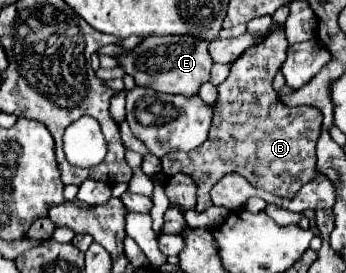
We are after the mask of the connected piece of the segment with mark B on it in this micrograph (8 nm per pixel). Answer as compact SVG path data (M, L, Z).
M278 27L266 41L248 47L230 67L228 79L218 85L218 101L214 107L214 119L208 133L208 139L196 147L194 151L174 151L162 159L162 173L174 175L174 173L186 173L190 175L198 185L198 205L196 211L204 211L212 207L212 201L208 201L210 189L222 179L226 173L240 173L246 175L246 179L264 191L270 191L280 197L294 197L302 185L310 183L316 177L316 141L322 127L322 113L316 107L300 107L292 109L282 103L278 103L278 93L272 87L274 75L280 71L282 63L286 61L286 49L288 41L284 35L284 29Z

